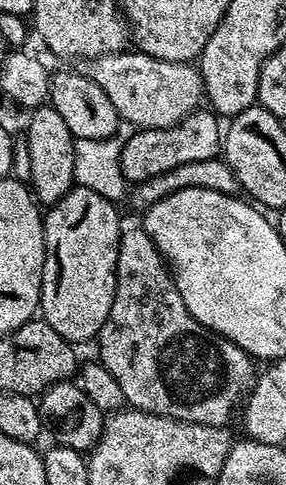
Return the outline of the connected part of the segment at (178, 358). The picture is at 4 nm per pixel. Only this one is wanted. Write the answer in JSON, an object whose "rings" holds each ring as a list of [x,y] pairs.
{"rings":[[[142,226],[127,227],[118,243],[114,301],[104,326],[98,331],[97,344],[97,359],[108,370],[108,374],[120,382],[123,401],[131,409],[148,414],[220,428],[231,423],[230,415],[237,408],[239,411],[256,383],[256,364],[252,357],[240,350],[240,346],[208,330],[196,322],[192,314],[188,314],[188,306],[184,306],[184,298],[180,298],[180,290],[176,290],[174,278],[162,253]]]}

